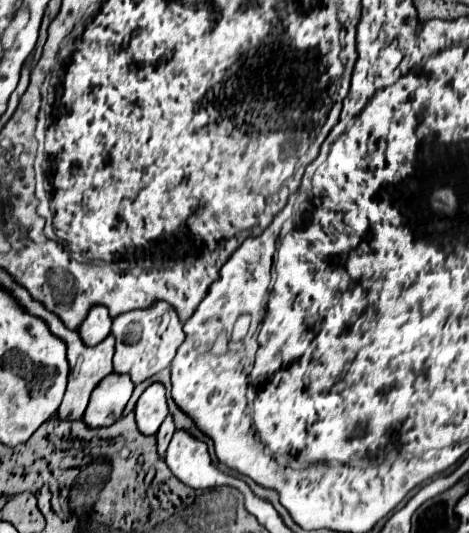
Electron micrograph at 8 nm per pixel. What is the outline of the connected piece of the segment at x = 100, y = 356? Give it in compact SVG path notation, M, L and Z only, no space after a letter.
M18 287L16 289L16 295L20 305L28 305L28 309L24 309L28 315L34 315L34 317L40 317L46 321L50 333L54 333L56 337L60 337L64 343L66 343L66 357L68 357L68 365L70 365L70 373L68 373L68 387L66 387L66 393L64 393L64 399L62 399L62 405L58 409L58 417L60 419L68 419L68 421L76 421L76 419L82 419L84 415L84 409L88 405L88 399L90 399L90 393L92 389L106 377L110 375L114 369L112 369L112 355L114 355L114 337L108 335L104 339L104 343L98 343L96 347L84 347L82 341L80 341L80 335L76 331L70 331L66 329L58 317L54 313L50 313L48 309L44 309L44 305L40 305L38 301L34 301L28 291L24 287Z

